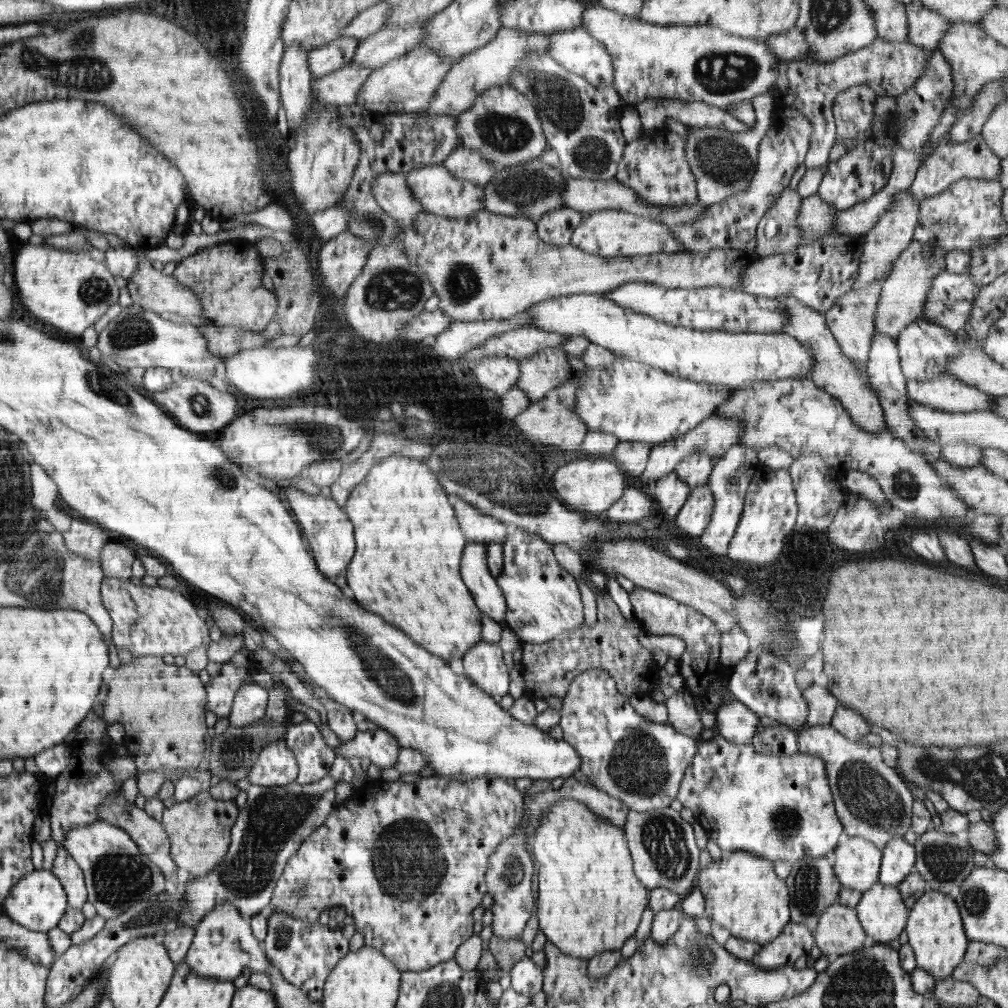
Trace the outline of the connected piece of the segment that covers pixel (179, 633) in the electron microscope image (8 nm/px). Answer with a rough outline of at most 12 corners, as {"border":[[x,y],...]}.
{"border":[[103,582],[117,649],[184,657],[211,642],[177,589]]}

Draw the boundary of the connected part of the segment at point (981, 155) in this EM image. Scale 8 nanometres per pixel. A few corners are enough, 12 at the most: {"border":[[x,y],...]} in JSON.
{"border":[[981,133],[942,144],[909,194],[922,203],[962,179],[998,181],[1001,158]]}

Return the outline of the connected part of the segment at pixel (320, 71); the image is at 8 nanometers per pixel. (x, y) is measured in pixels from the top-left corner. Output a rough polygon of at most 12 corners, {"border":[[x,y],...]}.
{"border":[[338,37],[308,51],[311,76],[352,62],[361,41]]}

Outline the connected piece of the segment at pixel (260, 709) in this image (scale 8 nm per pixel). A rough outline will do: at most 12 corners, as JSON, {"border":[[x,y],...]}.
{"border":[[249,679],[235,695],[230,725],[243,728],[262,720],[269,690]]}

